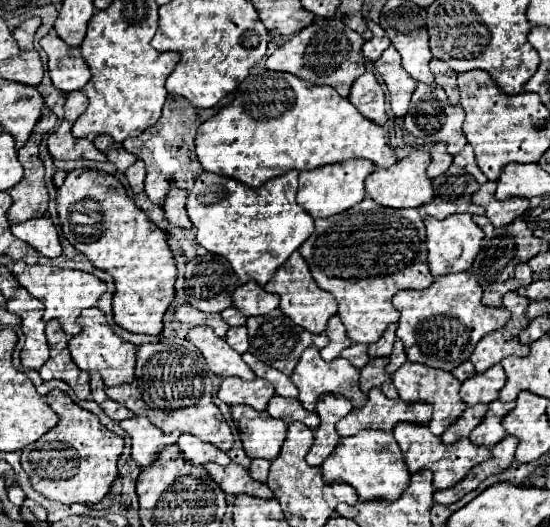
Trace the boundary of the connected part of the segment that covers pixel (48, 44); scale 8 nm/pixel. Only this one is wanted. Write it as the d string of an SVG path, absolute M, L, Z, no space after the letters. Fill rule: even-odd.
M56 31L40 39L40 47L48 53L48 71L56 89L68 93L82 89L90 81L90 69L78 47L66 45Z

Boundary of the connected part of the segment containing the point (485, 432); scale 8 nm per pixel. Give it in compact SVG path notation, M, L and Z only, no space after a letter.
M494 401L494 405L490 405L484 421L470 433L470 441L474 445L484 445L484 447L492 447L498 441L502 441L506 437L506 431L502 429L502 417L514 407L514 403L500 403Z

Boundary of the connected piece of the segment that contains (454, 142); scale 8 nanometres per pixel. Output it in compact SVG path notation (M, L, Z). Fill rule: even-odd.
M418 83L414 95L412 95L412 101L410 101L410 109L404 117L404 125L406 125L406 131L424 139L426 143L446 143L448 147L448 153L450 155L456 155L464 149L466 145L466 137L462 133L462 121L464 121L464 111L460 105L450 105L448 103L448 97L444 93L444 89L436 83L432 85L424 85L424 83Z

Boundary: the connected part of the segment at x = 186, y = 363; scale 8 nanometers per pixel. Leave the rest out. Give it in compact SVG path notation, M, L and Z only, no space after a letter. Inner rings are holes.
M186 339L140 345L136 353L134 381L130 385L106 387L106 395L130 409L134 415L148 417L164 433L192 433L222 451L232 449L234 435L220 409L212 401L210 371L204 363L202 353Z

